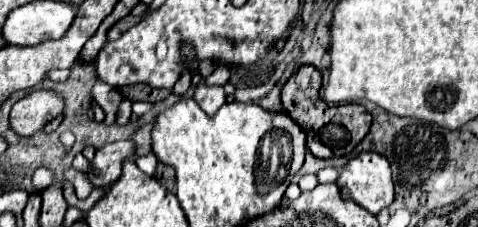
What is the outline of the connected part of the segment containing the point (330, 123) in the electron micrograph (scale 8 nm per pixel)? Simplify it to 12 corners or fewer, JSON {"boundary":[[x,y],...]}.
{"boundary":[[302,66],[282,106],[316,158],[348,156],[372,116],[358,104],[326,104],[322,74]]}

